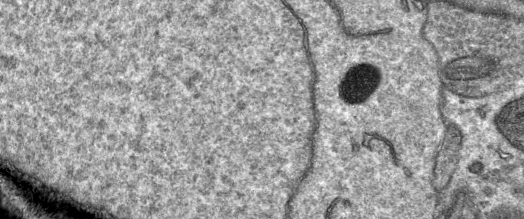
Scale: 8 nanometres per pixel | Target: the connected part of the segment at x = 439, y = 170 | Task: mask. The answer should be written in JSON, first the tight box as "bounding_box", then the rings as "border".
{"bounding_box":[433,124,461,192],"border":[[[447,124],[445,138],[437,153],[434,168],[433,186],[438,192],[448,185],[456,169],[461,141],[460,130],[452,124]]]}

